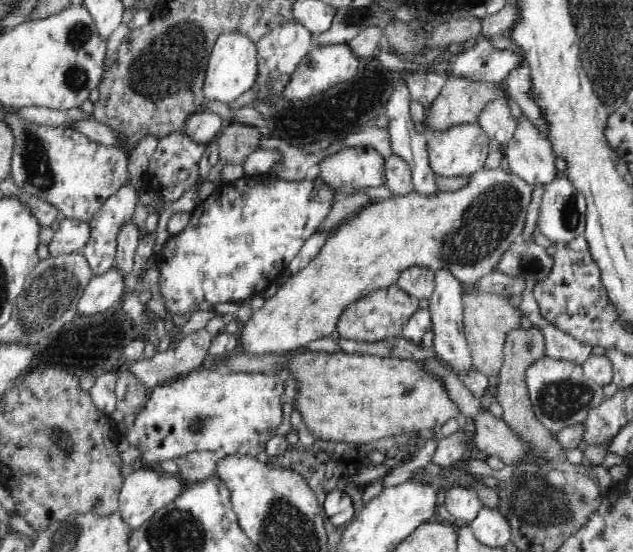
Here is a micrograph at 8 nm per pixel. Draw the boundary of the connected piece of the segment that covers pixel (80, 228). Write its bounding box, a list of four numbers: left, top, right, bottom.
[48,218,90,257]

